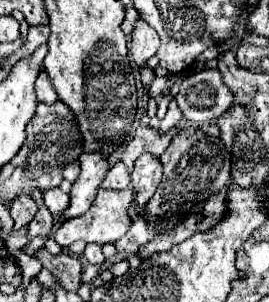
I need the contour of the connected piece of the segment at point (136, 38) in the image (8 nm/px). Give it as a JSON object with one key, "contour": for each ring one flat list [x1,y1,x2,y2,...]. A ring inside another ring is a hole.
{"contour":[[140,18,134,26,134,32,130,36,130,52,132,52,132,58,134,62,144,68,146,66,146,60,150,56,154,56,160,48,160,38,158,34]]}

